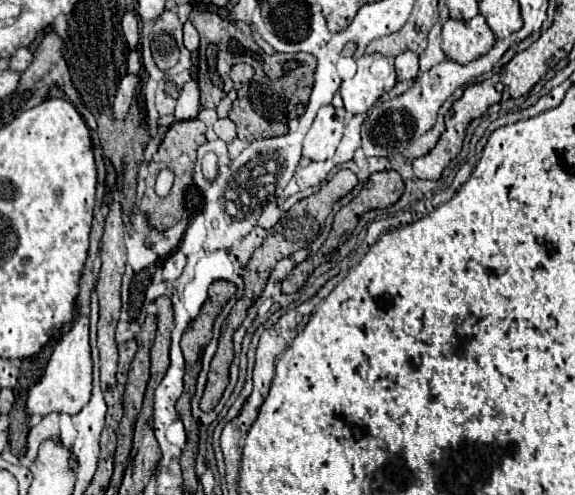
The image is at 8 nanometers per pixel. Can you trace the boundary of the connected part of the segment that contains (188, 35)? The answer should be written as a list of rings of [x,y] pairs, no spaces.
[[[185,22],[183,32],[185,32],[185,48],[191,50],[191,52],[195,52],[199,48],[199,34],[197,34],[195,26],[191,22]]]

